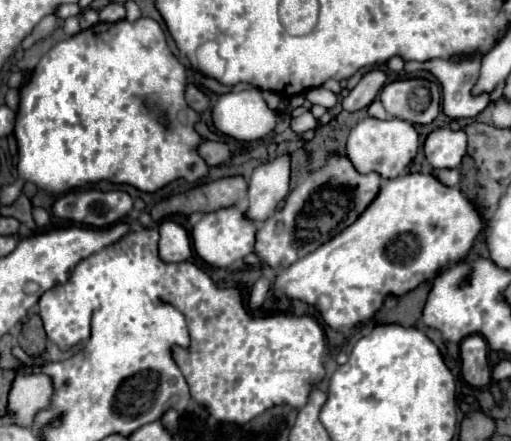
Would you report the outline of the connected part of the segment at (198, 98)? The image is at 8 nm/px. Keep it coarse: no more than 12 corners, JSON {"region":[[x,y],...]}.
{"region":[[195,84],[187,86],[185,98],[193,110],[205,112],[209,98]]}

